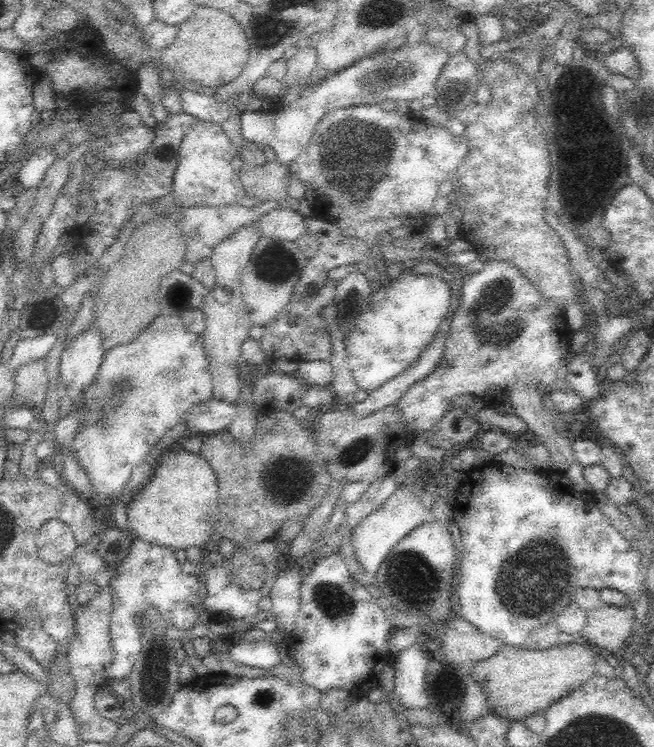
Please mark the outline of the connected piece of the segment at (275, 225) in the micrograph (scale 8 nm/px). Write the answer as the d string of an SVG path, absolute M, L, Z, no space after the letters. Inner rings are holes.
M274 208L261 220L256 222L260 230L260 236L268 238L284 238L284 240L295 241L306 232L304 218L292 210Z

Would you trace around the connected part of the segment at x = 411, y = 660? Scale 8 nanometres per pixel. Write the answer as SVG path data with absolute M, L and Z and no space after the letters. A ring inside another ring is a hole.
M415 643L400 651L392 663L395 669L393 694L400 704L412 709L421 709L423 715L430 709L430 699L424 688L426 682L427 652Z

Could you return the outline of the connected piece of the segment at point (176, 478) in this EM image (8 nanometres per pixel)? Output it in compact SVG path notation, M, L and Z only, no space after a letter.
M180 444L157 455L158 468L150 484L134 498L127 498L127 526L134 538L172 550L190 546L204 548L218 522L219 484L210 463L198 452L188 452Z

